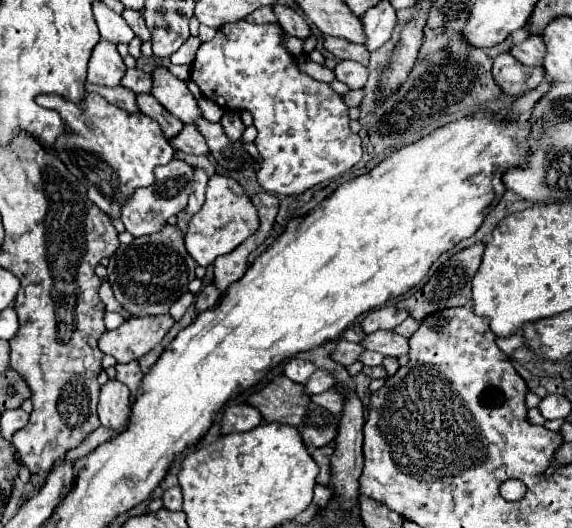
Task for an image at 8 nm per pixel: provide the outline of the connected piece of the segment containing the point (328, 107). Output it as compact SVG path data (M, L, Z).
M239 20L239 22L233 22L233 24L225 24L221 30L219 30L219 36L215 34L213 40L209 42L203 42L197 50L197 56L193 60L193 66L191 66L191 80L197 82L197 86L201 88L201 92L213 100L215 104L219 104L221 108L225 110L237 110L237 111L247 111L251 112L251 116L255 118L255 128L257 128L257 138L255 138L255 146L263 158L261 162L261 170L257 174L259 178L259 184L271 192L271 194L301 194L309 188L313 188L315 184L319 182L325 182L325 180L331 180L343 172L347 172L351 166L355 166L359 160L361 160L361 140L359 140L359 134L353 134L351 128L349 128L349 114L347 114L347 104L343 102L343 96L333 92L329 84L325 82L319 82L319 80L313 80L311 76L307 76L305 72L299 70L295 58L289 54L289 50L285 48L283 44L283 30L279 24L249 24L245 20Z

